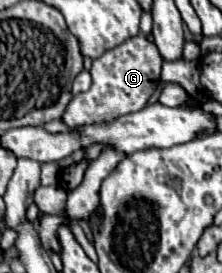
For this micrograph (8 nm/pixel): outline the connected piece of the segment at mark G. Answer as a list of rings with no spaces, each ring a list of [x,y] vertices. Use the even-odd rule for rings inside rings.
[[[144,34],[128,38],[126,42],[108,50],[106,54],[102,54],[92,62],[90,68],[92,86],[88,92],[72,96],[70,106],[66,106],[66,114],[62,114],[62,122],[74,128],[80,124],[114,120],[118,116],[142,110],[158,86],[160,66],[162,66],[162,56],[158,54],[154,42],[148,42]]]

